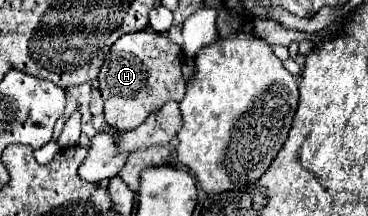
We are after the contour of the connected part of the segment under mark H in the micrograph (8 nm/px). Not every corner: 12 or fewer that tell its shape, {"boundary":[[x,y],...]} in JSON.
{"boundary":[[144,29],[98,75],[106,123],[128,131],[180,101],[182,49]]}

